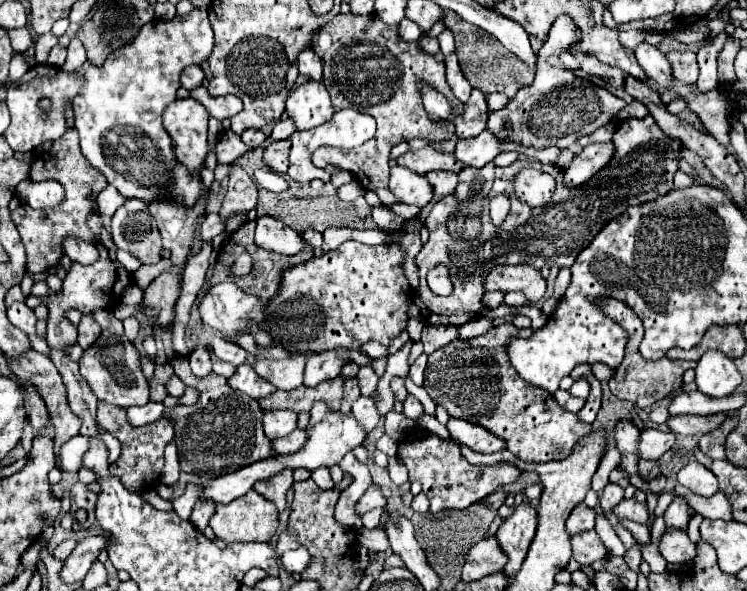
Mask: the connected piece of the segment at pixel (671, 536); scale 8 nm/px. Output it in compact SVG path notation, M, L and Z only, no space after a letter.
M666 529L664 535L660 537L658 549L668 563L678 563L678 561L690 563L692 557L696 555L696 545L690 543L684 529Z

